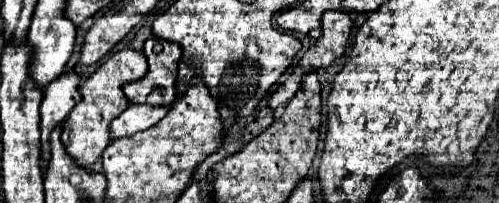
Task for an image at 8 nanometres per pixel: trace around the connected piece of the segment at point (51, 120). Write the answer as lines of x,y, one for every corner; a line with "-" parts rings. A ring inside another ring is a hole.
63,73
47,91
43,91
43,103
41,103
41,169
49,161
49,135
51,131
67,119
71,109
81,101
81,95
77,91
79,77

